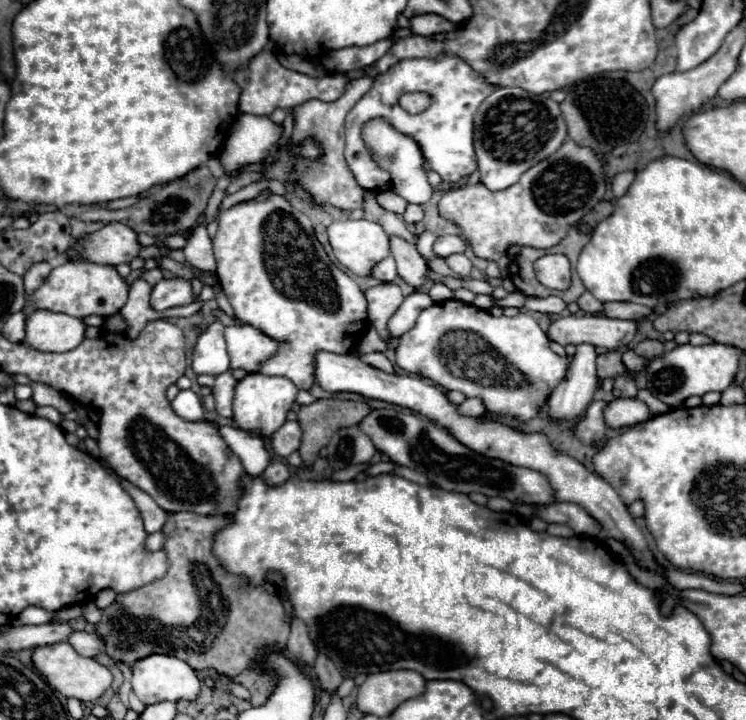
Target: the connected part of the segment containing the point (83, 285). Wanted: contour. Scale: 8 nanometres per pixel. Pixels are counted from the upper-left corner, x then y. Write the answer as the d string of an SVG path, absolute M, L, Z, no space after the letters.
M66 262L62 266L56 266L48 280L36 292L26 296L24 304L24 316L30 316L36 312L36 308L44 308L50 312L64 312L70 316L86 318L86 316L102 316L108 318L112 314L118 314L124 306L124 300L128 300L128 288L130 284L118 274L116 268L106 264L88 264L88 262Z

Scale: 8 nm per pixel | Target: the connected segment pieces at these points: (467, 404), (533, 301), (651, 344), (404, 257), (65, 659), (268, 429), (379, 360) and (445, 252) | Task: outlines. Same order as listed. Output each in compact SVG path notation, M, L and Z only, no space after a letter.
M466 398L462 404L460 404L460 412L464 416L482 416L486 412L486 406L480 398Z
M558 296L550 298L526 298L526 310L536 310L544 314L560 314L566 308L566 304Z
M642 340L640 344L636 344L636 346L634 346L634 352L636 352L636 354L640 354L642 358L650 360L650 358L660 356L660 354L664 352L664 346L662 346L662 342L660 342L660 340Z
M390 238L390 250L398 264L398 276L412 288L422 288L428 280L428 262L420 256L414 244L408 244L402 238Z
M58 642L50 646L38 646L32 654L36 670L46 678L46 682L56 688L66 698L78 698L82 702L94 702L98 700L110 686L112 686L112 672L96 662L94 658L80 656L68 642Z
M248 374L244 380L236 384L234 394L234 422L238 428L260 434L260 436L272 436L284 422L286 414L292 408L296 400L298 388L288 378L278 376L264 376L264 374Z
M354 352L354 354L356 354L356 356L360 356L366 364L370 364L370 366L374 366L374 368L382 370L382 372L394 374L394 366L392 366L392 362L390 362L384 354L380 354L380 352L370 352L370 354L360 354L360 352Z
M442 236L434 244L434 252L440 258L446 258L446 256L456 254L456 252L464 252L464 250L466 250L466 240L460 236Z

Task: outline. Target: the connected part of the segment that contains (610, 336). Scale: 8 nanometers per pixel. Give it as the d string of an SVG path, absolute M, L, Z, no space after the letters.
M588 314L588 316L566 316L550 324L548 338L566 344L592 344L604 350L626 348L638 332L638 320L612 320L608 316Z

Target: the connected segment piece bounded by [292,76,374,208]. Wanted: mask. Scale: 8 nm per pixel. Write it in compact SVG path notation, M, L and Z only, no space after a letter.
M362 76L362 78L350 80L346 84L344 94L334 102L308 100L302 106L294 108L296 118L294 118L292 140L300 142L306 136L314 136L324 148L324 156L320 158L320 162L298 162L298 168L296 168L298 170L296 182L314 194L314 202L332 204L338 208L362 208L364 206L366 190L360 188L360 184L356 184L356 178L352 176L352 172L348 172L348 162L344 160L344 146L346 146L344 118L352 110L352 104L356 104L356 100L360 100L360 96L364 96L364 92L368 92L372 88L372 80L374 80L372 76Z

